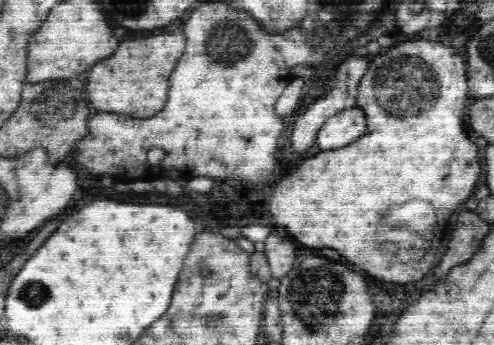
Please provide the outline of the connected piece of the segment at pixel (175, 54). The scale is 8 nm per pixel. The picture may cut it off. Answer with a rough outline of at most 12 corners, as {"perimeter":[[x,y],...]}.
{"perimeter":[[186,38],[122,42],[90,70],[96,110],[150,118]]}

